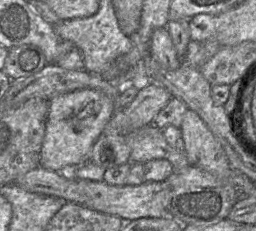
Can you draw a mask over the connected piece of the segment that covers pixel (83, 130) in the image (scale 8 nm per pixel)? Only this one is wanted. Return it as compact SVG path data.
M81 89L57 95L48 100L48 105L39 166L55 172L68 172L88 160L95 141L115 112L115 102L100 91Z

